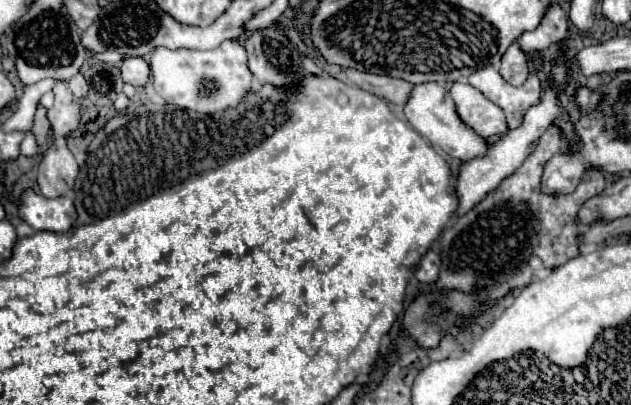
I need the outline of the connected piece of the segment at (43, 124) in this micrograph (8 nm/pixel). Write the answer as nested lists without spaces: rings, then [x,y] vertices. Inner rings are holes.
[[[39,105],[37,107],[37,113],[35,113],[35,127],[33,127],[33,131],[35,131],[35,137],[37,137],[37,143],[41,145],[43,141],[45,141],[45,135],[47,135],[47,131],[49,131],[49,121],[47,121],[47,111]]]

